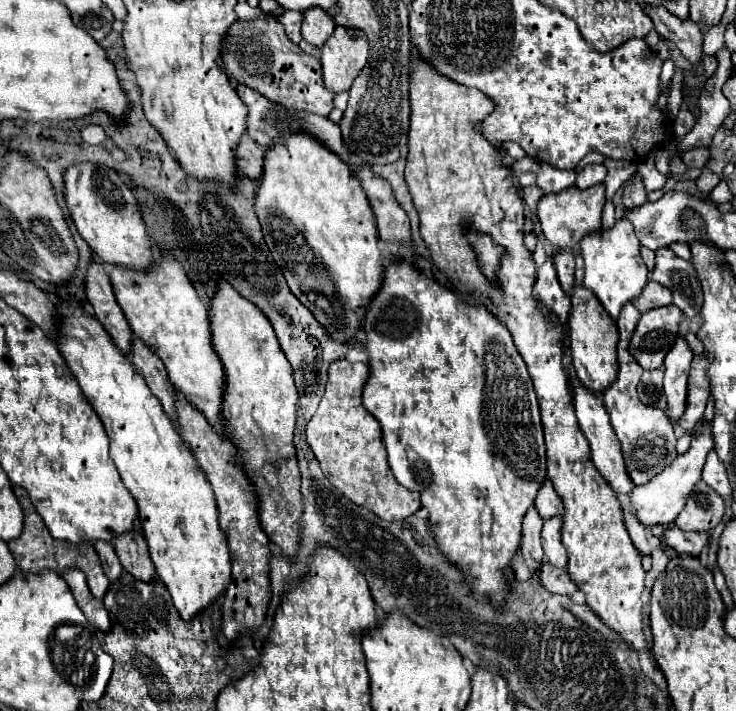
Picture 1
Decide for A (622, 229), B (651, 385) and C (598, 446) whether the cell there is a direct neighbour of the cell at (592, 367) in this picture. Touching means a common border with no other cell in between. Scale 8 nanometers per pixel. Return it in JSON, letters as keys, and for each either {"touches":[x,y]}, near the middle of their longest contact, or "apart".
{"A":{"touches":[599,301]},"B":"apart","C":{"touches":[583,386]}}

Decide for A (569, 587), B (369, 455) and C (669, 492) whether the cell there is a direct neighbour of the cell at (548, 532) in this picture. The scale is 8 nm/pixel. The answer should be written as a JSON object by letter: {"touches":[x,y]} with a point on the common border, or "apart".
{"A":{"touches":[554,565]},"B":"apart","C":"apart"}

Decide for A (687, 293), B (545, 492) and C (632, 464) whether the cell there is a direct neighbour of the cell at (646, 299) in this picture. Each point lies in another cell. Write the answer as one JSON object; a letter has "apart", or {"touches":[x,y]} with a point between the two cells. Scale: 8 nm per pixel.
{"A":{"touches":[663,286]},"B":"apart","C":{"touches":[636,308]}}

